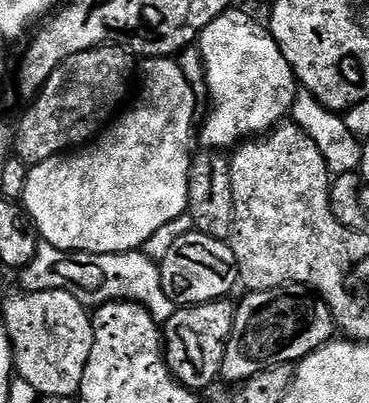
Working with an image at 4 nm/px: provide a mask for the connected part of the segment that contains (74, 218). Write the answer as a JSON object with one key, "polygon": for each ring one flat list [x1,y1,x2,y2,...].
{"polygon":[[167,56,142,59,141,93,129,109,126,107,92,142,30,167,23,203,44,243,64,252,136,252,144,249,160,228,188,213,189,131,197,96,177,62]]}

